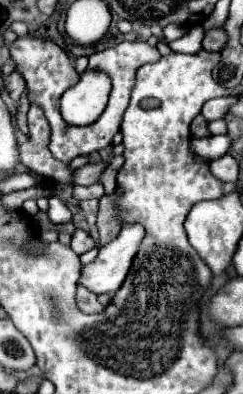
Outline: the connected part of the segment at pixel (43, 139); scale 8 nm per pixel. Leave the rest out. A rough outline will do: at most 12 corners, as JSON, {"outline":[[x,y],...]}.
{"outline":[[29,110],[21,164],[51,184],[73,184],[75,170],[51,154],[43,110]]}

